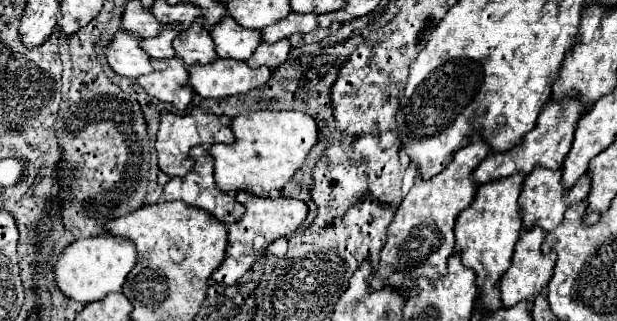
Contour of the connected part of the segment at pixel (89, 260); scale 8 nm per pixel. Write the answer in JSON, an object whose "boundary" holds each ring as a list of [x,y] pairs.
{"boundary":[[[97,235],[89,239],[77,239],[71,245],[67,245],[53,267],[53,275],[57,289],[65,297],[85,305],[85,303],[101,301],[109,293],[121,291],[125,277],[133,269],[135,261],[137,261],[137,251],[131,241],[113,235]]]}

